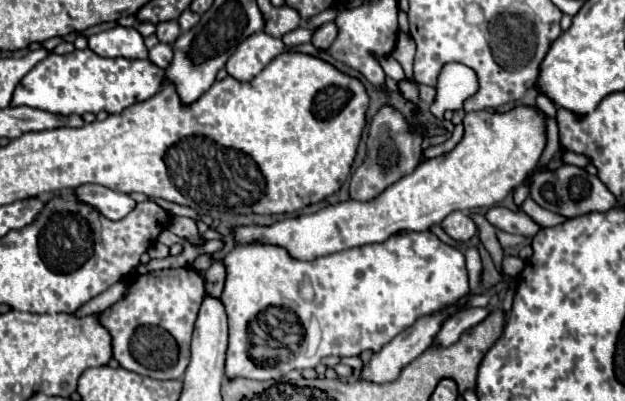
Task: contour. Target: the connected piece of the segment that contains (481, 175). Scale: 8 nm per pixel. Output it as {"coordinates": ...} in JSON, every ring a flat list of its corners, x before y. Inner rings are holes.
{"coordinates":[[517,107,509,113,491,109,471,111,463,119,465,135,457,147,441,157,427,159,413,173,389,185,371,201,343,201,315,213,287,217,273,225,241,225,233,229,237,245,279,245,293,259,313,261,343,249,383,243,401,231,427,231,453,211,491,207,517,189,535,169,545,149,545,113,537,107]]}

